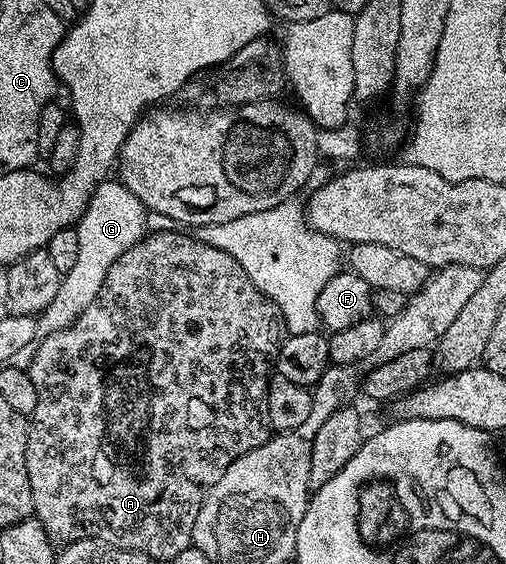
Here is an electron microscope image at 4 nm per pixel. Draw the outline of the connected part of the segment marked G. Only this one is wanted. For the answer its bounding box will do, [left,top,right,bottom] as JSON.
[37,179,149,337]

